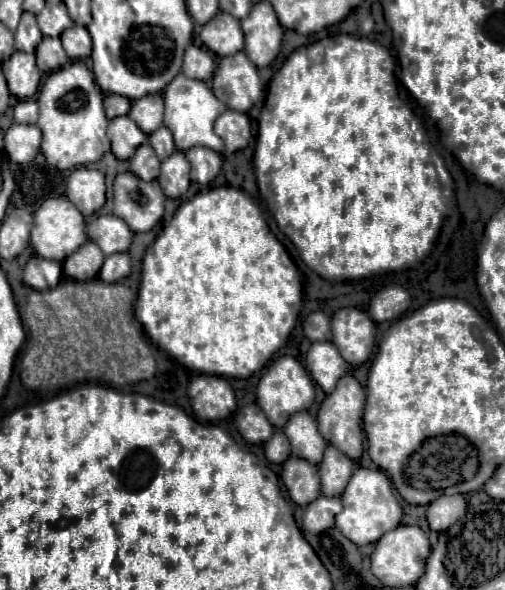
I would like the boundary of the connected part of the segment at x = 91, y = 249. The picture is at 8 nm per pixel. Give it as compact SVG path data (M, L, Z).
M87 241L85 245L81 245L81 249L77 249L77 253L69 255L63 261L63 273L77 281L95 279L99 275L103 259L105 257L103 257L101 249L97 249L97 245L93 245L93 241Z

